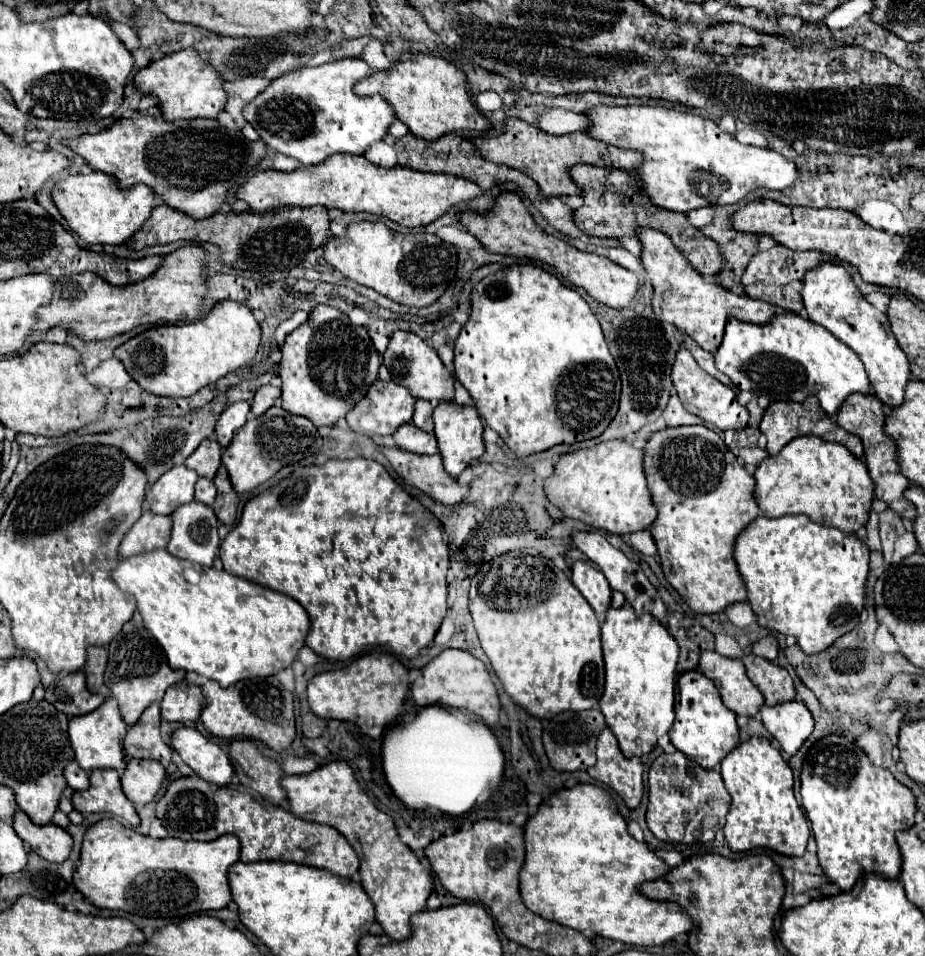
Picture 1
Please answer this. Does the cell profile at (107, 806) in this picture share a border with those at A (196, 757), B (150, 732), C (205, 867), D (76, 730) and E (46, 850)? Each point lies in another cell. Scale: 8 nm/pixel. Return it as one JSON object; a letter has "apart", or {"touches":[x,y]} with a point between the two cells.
{"A":"apart","B":"apart","C":{"touches":[123,822]},"D":{"touches":[105,768]},"E":"apart"}

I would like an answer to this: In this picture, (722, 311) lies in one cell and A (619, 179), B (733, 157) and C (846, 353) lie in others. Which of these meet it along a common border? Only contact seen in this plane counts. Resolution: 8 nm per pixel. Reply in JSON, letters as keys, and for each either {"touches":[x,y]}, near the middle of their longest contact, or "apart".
{"A":{"touches":[672,245]},"B":"apart","C":{"touches":[744,321]}}

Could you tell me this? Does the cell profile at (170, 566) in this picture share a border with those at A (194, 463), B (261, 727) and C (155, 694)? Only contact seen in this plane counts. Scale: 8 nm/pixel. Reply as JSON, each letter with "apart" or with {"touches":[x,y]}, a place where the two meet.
{"A":"apart","B":{"touches":[240,680]},"C":{"touches":[161,647]}}

